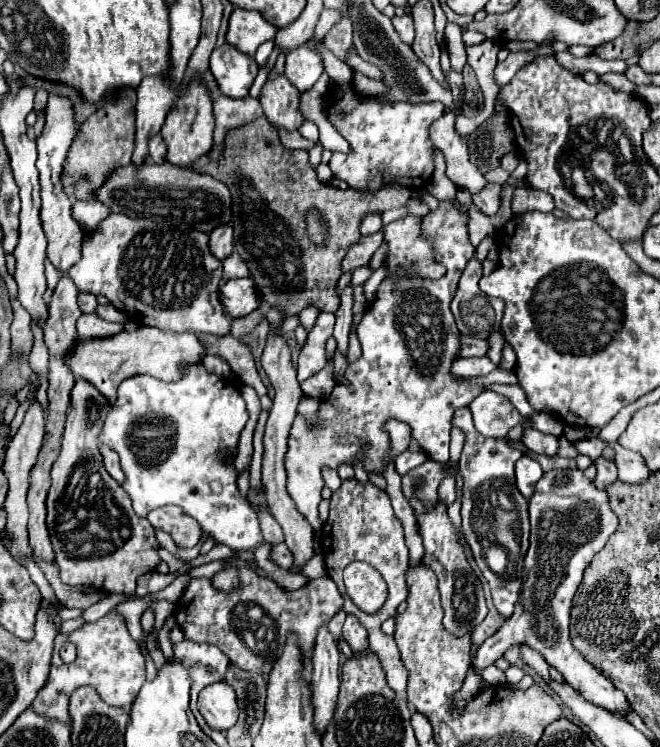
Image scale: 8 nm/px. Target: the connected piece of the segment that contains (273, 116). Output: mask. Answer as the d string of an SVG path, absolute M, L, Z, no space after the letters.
M276 75L264 83L260 105L274 127L286 127L292 131L302 125L304 119L298 115L298 95L300 91L286 79L286 75Z

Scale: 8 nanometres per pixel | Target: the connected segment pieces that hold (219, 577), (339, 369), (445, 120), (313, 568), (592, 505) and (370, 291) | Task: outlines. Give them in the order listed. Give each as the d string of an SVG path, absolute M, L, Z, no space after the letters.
M234 569L228 571L220 571L214 575L214 587L222 589L222 591L232 591L238 587L238 575Z
M336 350L334 353L334 377L336 377L336 383L340 383L340 379L344 375L347 365L348 363L345 357Z
M453 112L443 114L430 127L430 139L434 147L438 147L446 157L446 175L462 189L464 189L464 177L468 177L466 189L470 195L476 195L486 187L486 179L482 177L480 169L468 161L468 147L466 147L468 137L456 135L455 118Z
M314 554L314 557L304 565L302 569L302 575L306 575L308 579L318 579L326 575L326 568L324 565L324 554Z
M552 469L544 473L538 481L534 499L530 499L530 549L524 559L520 601L516 603L516 611L510 621L504 621L498 633L488 637L476 649L470 669L482 673L496 659L500 659L510 645L526 643L540 651L544 659L556 667L584 699L618 717L626 717L632 711L626 695L600 671L596 671L578 651L574 651L568 637L572 597L582 581L582 573L616 529L618 517L610 507L606 491L596 489L596 485L586 479L580 469Z
M382 264L376 271L374 271L372 276L367 281L365 281L364 294L366 295L366 299L369 303L374 300L378 286L386 277L386 272L387 269L385 265Z

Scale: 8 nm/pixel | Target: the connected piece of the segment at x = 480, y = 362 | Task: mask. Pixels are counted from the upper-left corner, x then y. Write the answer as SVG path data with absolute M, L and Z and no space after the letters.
M474 357L474 359L458 359L452 367L458 375L488 375L496 365L488 357Z

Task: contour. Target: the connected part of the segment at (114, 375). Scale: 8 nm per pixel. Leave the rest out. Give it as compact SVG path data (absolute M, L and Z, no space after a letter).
M138 327L132 333L122 331L108 339L92 339L78 343L68 363L70 369L74 371L74 377L82 377L94 383L94 387L98 387L98 391L108 399L108 405L114 407L118 399L116 389L120 381L132 375L152 375L162 381L180 381L186 367L200 363L204 355L206 355L204 345L194 333L174 335L174 333L158 331L154 327Z

